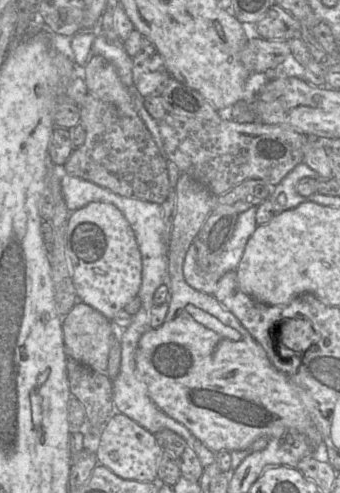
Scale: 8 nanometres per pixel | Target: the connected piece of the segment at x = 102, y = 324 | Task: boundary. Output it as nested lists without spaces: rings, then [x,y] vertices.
[[[78,301],[63,317],[63,341],[67,356],[101,373],[107,373],[110,349],[114,344],[113,323],[93,307]]]

